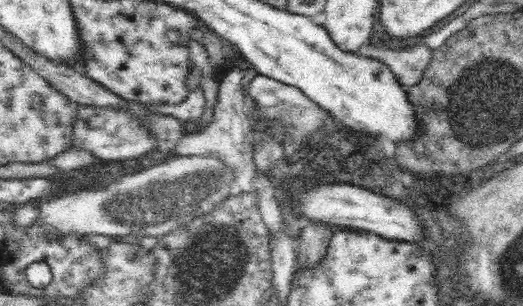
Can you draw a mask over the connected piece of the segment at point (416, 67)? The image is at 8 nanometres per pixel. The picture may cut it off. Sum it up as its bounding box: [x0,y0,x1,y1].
[362,45,431,92]

